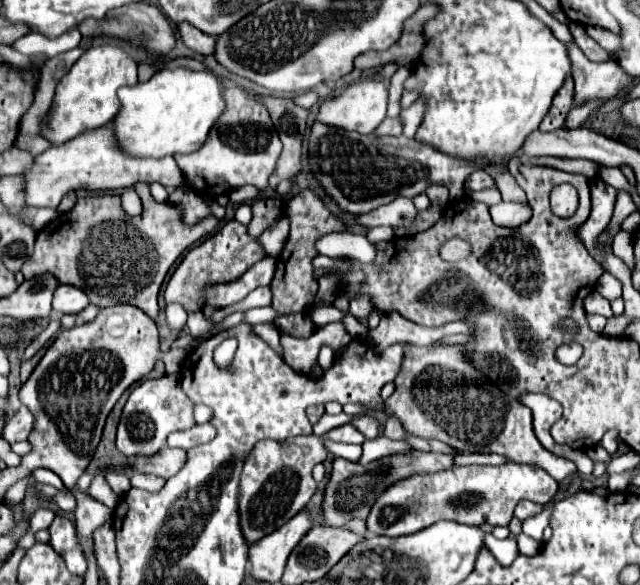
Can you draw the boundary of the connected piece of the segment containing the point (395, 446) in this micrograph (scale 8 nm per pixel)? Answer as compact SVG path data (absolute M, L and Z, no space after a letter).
M379 435L377 439L363 443L363 455L359 457L359 463L371 463L371 461L377 461L385 455L393 455L399 451L401 451L401 443Z

